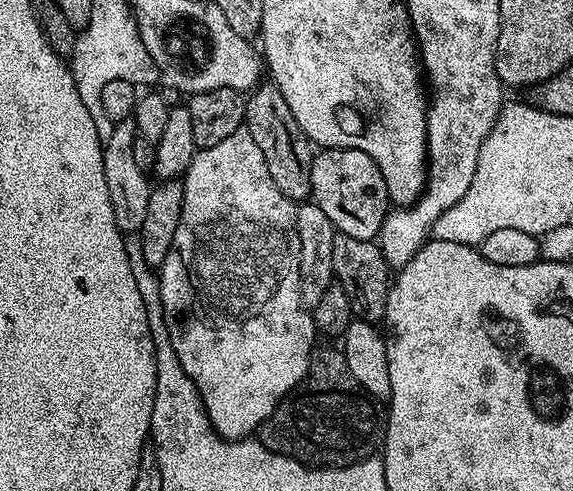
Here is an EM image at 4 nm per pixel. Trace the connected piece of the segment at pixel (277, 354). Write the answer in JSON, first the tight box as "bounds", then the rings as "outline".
{"bounds":[157,128,317,440],"outline":[[[245,128],[233,132],[233,136],[225,136],[225,140],[221,140],[221,144],[213,144],[213,148],[199,150],[181,181],[183,183],[181,220],[177,224],[177,232],[173,232],[173,244],[169,248],[169,256],[165,256],[157,274],[163,301],[163,315],[165,324],[169,328],[169,340],[173,344],[173,352],[177,352],[177,360],[181,360],[181,368],[185,368],[189,380],[193,380],[201,396],[207,418],[215,433],[220,438],[228,440],[247,440],[274,415],[279,403],[306,379],[307,371],[311,368],[311,356],[317,346],[315,343],[317,331],[312,311],[302,302],[303,280],[299,271],[302,240],[296,237],[295,230],[297,206],[284,196],[281,188],[277,188],[277,184],[273,184],[273,176],[267,174],[265,156],[257,140],[253,140],[253,136],[249,136]]]}

